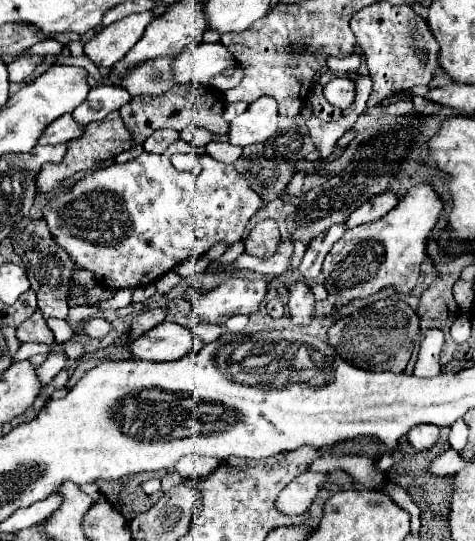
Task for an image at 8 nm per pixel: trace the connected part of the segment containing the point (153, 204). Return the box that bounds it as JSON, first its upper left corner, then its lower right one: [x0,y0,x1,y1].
[43,139,261,289]

